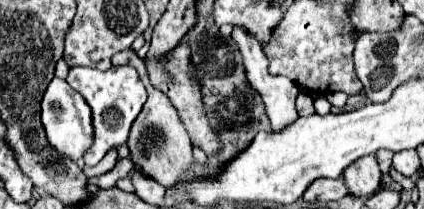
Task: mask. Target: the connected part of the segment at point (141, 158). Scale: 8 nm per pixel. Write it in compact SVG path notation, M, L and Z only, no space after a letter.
M125 49L113 55L113 65L131 65L137 69L149 97L147 103L143 105L143 111L139 113L139 117L135 119L133 127L131 127L131 135L127 139L127 147L129 147L129 157L135 165L137 171L143 171L143 175L155 179L159 185L163 185L165 189L173 189L177 183L181 183L183 179L193 179L193 143L187 135L187 129L183 127L173 103L167 99L167 95L163 95L161 91L157 91L155 87L151 87L149 77L147 77L147 69L145 69L145 61L139 59L135 55L133 49Z

